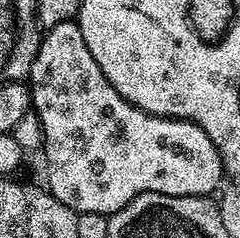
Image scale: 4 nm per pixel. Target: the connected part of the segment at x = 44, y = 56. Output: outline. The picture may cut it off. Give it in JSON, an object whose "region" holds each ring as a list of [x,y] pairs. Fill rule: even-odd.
{"region":[[[65,20],[63,24],[52,26],[42,37],[42,43],[38,46],[38,53],[32,62],[32,70],[28,77],[28,87],[30,89],[30,98],[32,101],[33,115],[38,115],[38,120],[42,123],[40,135],[44,141],[44,153],[46,152],[46,180],[48,190],[64,206],[68,206],[74,213],[95,212],[104,217],[118,212],[132,198],[136,198],[142,192],[159,192],[160,194],[172,194],[173,196],[210,196],[219,191],[218,183],[224,177],[222,166],[222,156],[218,152],[218,147],[212,142],[212,138],[201,128],[199,124],[193,124],[190,120],[176,120],[172,116],[154,116],[151,112],[140,110],[134,104],[121,96],[120,93],[108,82],[104,70],[92,58],[92,50],[88,50],[88,42],[84,42],[84,34],[80,26],[74,20]]]}

